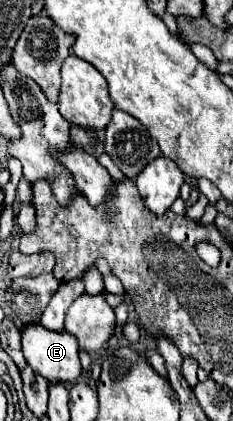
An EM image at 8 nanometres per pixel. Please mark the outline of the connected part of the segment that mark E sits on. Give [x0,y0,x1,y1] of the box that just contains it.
[21,325,81,383]

